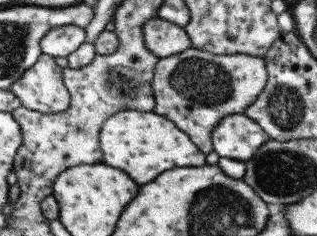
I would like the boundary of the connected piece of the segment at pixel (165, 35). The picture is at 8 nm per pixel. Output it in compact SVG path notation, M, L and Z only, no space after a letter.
M159 17L144 23L142 32L146 48L159 59L178 54L191 47L184 28Z

